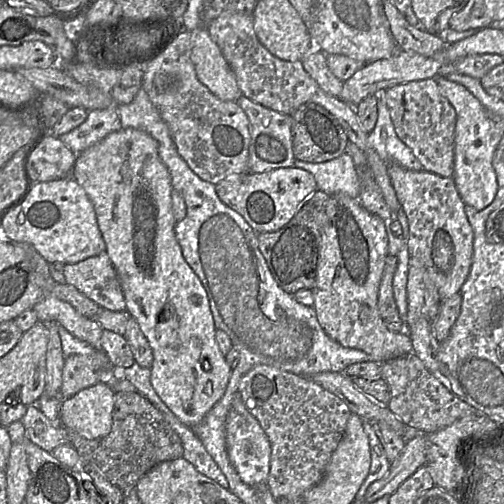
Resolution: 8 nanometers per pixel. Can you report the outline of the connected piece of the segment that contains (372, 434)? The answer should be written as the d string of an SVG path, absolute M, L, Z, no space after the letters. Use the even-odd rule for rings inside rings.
M364 420L364 430L369 438L371 465L365 481L356 493L355 500L363 500L368 487L373 482L384 477L391 466L391 462L387 458L385 449L376 433L374 426L370 422Z

